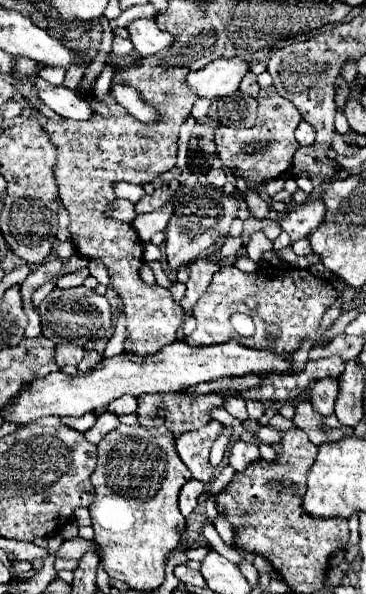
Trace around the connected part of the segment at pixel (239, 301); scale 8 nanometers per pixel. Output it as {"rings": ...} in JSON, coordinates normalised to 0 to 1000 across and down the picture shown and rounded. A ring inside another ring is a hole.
{"rings":[[[623,448],[579,468],[568,488],[546,498],[525,529],[541,539],[536,556],[503,569],[508,579],[530,586],[568,582],[568,579],[612,579],[612,572],[656,572],[656,579],[678,586],[710,586],[732,593],[787,593],[803,596],[825,572],[874,552],[874,539],[891,519],[923,502],[907,478],[885,468],[858,465],[847,455],[825,451],[770,451],[770,455],[705,455],[705,458],[656,458],[639,448]],[[672,502],[699,505],[699,519],[672,515]],[[639,525],[678,529],[699,545],[699,562],[689,569],[650,566],[628,545],[628,532]]]}

